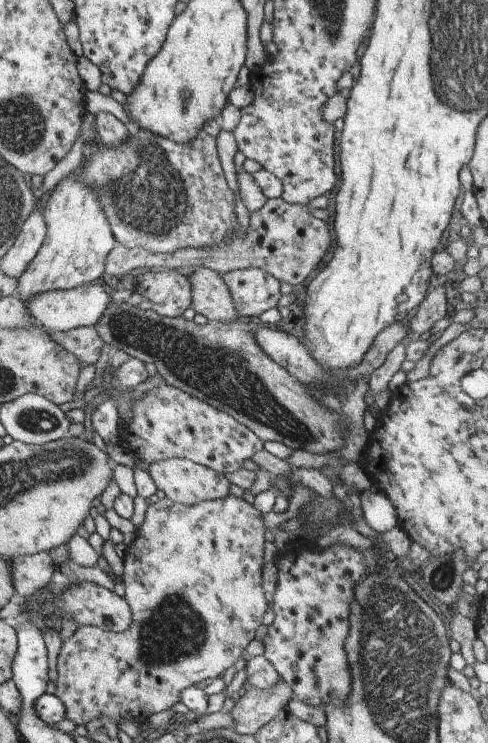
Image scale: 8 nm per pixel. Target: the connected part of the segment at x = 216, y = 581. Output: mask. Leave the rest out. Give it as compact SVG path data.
M228 495L225 498L215 498L214 500L205 500L202 502L197 502L197 504L193 504L192 506L185 506L185 504L178 504L169 500L169 498L164 497L162 500L153 499L153 502L148 505L147 510L145 512L145 519L143 520L143 524L139 526L137 529L137 535L135 540L127 546L124 552L124 556L122 558L123 561L123 575L121 577L123 588L124 588L124 600L127 602L129 609L131 610L131 626L125 630L125 632L113 632L113 631L104 631L103 629L98 630L96 627L93 626L79 626L76 628L75 632L69 636L69 639L62 641L61 650L59 650L59 655L57 656L57 678L55 680L55 694L65 708L65 719L70 720L73 722L74 725L81 725L85 727L85 724L89 722L89 720L93 720L93 718L97 718L97 716L105 716L105 718L109 718L109 720L114 720L116 724L119 722L127 722L127 720L136 721L136 722L145 722L147 716L151 716L151 714L155 714L157 712L161 712L163 710L168 710L175 704L176 702L179 703L177 698L179 697L179 692L183 690L183 688L189 688L194 684L199 682L203 682L203 680L212 680L215 677L219 677L224 670L227 668L231 668L240 657L243 657L244 650L249 645L249 642L255 636L255 630L257 627L261 625L261 620L263 615L265 614L267 608L267 600L265 600L263 589L261 586L261 569L263 568L263 543L264 534L266 528L261 518L261 514L258 510L253 508L250 500L248 497L244 498L235 498L235 496Z

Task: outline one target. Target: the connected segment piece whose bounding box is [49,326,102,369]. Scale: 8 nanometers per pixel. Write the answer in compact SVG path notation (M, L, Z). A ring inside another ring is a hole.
M81 326L69 331L53 332L49 334L53 342L57 342L66 352L73 354L81 369L89 364L95 364L100 355L101 338L97 336L94 326Z

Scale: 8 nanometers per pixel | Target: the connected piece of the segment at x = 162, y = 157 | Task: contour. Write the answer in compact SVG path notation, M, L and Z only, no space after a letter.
M135 127L129 138L117 146L107 146L101 154L87 154L79 169L78 179L97 194L97 202L107 218L111 236L118 245L126 248L141 248L151 253L171 254L180 248L206 248L217 246L227 232L239 228L234 212L233 192L227 187L215 150L215 137L199 130L189 144L177 144Z

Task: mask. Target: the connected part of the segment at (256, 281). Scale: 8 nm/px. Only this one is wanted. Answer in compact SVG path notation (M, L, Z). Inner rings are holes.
M248 267L221 275L232 297L239 317L256 320L268 308L273 308L281 296L279 281L258 267Z

